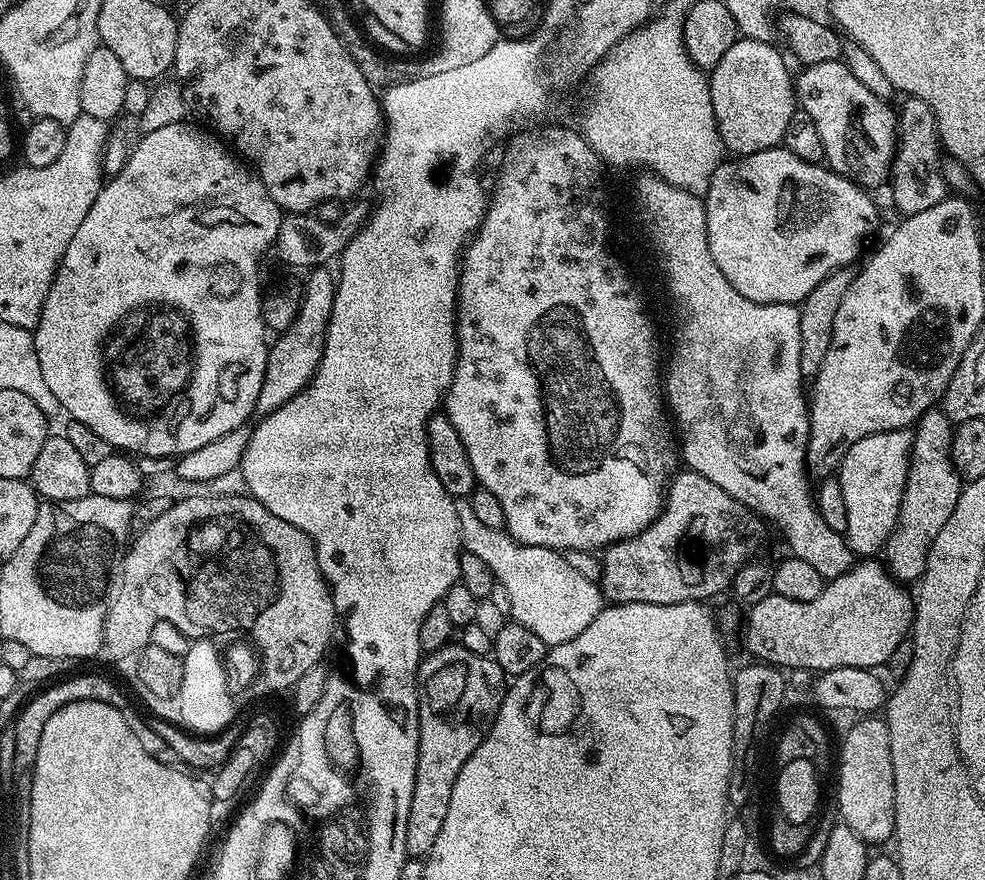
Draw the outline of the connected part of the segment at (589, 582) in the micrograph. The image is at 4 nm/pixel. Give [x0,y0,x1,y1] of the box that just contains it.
[456,499,605,646]

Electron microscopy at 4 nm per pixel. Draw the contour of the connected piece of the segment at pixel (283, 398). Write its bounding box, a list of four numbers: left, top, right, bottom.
[256,266,338,417]

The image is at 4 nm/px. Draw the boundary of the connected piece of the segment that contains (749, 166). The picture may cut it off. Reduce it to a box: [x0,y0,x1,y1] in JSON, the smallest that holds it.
[703,146,880,305]

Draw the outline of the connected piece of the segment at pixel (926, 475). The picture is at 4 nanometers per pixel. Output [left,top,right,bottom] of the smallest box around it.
[882,410,962,581]

